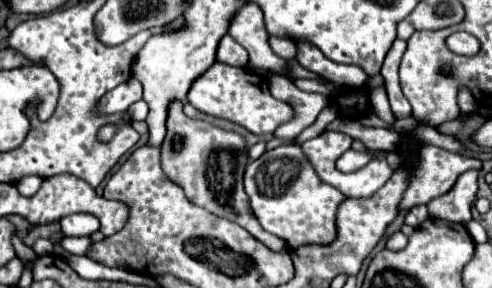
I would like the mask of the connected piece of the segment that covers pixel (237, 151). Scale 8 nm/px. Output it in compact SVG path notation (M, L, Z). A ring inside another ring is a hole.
M173 102L167 118L167 136L161 144L161 164L163 164L163 172L183 188L189 202L205 208L215 216L229 218L231 222L245 228L251 236L261 240L273 252L287 250L287 244L281 238L265 232L251 212L249 198L243 190L247 144L241 134L233 130L217 128L205 120L187 118L183 114L183 104Z

